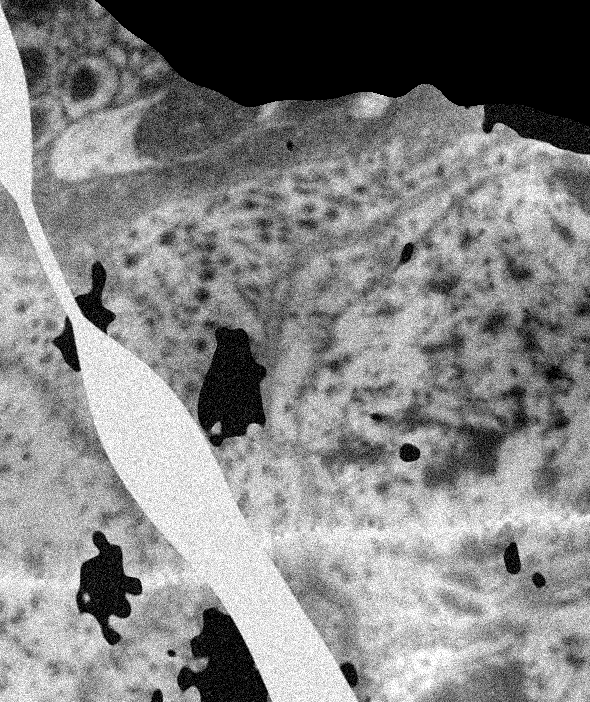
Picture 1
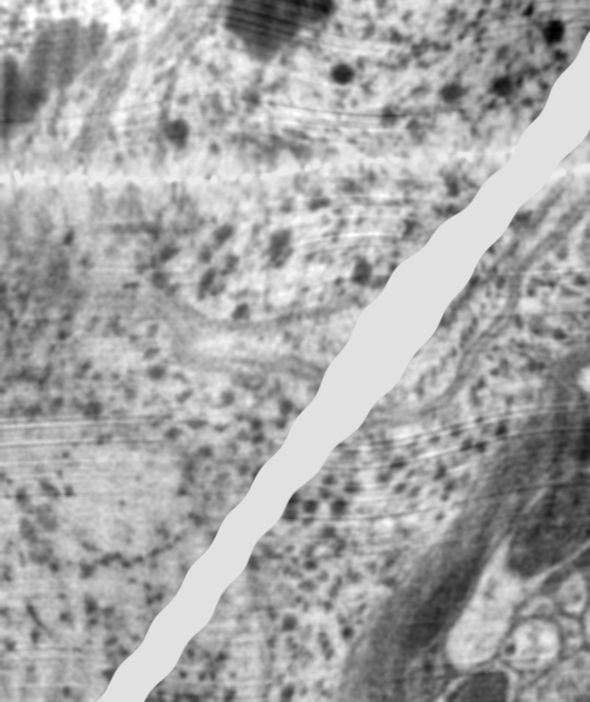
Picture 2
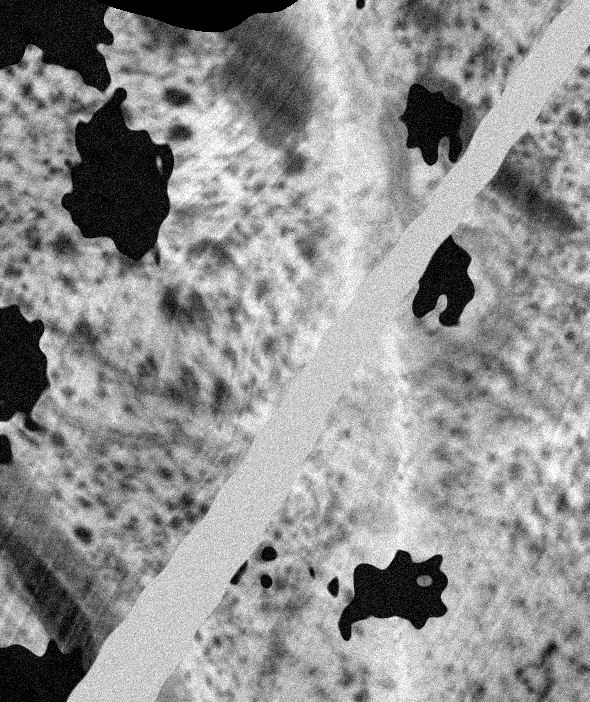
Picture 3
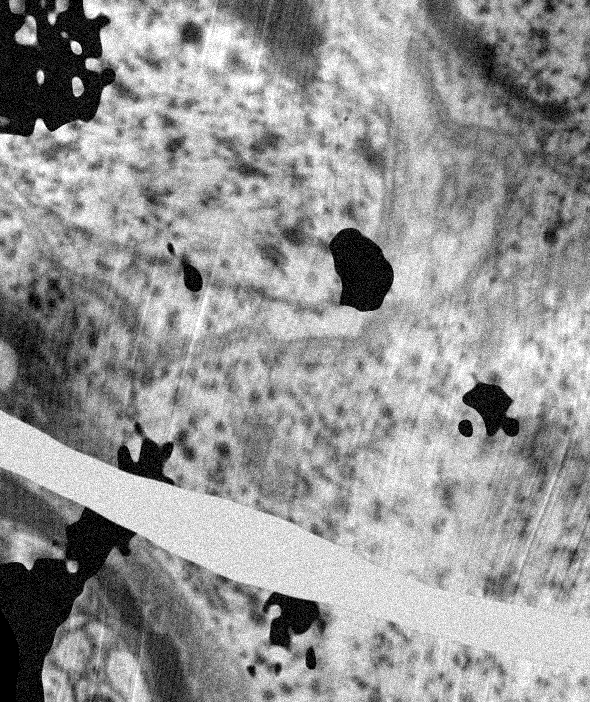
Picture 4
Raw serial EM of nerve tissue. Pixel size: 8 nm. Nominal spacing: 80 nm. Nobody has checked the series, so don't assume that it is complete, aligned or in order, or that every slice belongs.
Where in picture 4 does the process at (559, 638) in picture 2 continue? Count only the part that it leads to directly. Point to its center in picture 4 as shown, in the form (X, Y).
(73, 651)

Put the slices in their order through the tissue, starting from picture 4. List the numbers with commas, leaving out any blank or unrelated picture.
4, 3, 2, 1

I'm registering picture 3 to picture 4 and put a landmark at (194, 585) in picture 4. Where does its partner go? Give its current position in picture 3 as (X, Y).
(131, 576)

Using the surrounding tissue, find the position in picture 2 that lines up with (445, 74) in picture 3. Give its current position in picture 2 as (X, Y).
(77, 14)

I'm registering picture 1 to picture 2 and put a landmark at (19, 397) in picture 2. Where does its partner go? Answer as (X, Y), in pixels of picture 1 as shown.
(155, 610)

